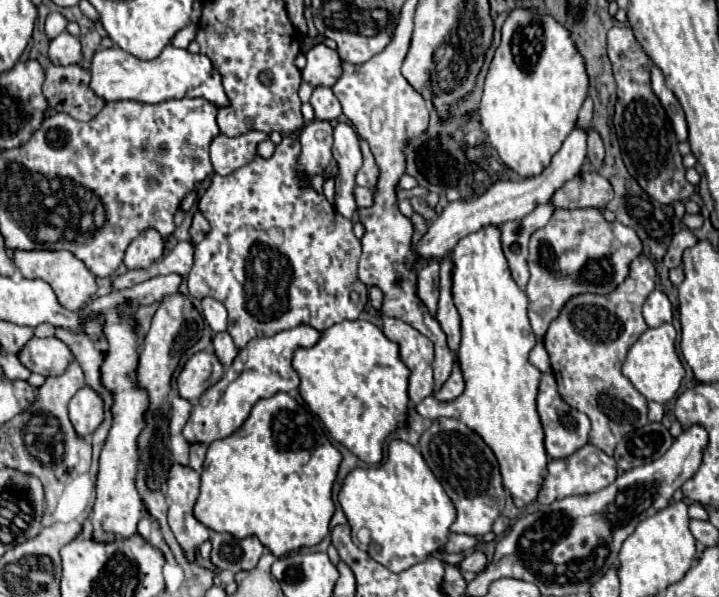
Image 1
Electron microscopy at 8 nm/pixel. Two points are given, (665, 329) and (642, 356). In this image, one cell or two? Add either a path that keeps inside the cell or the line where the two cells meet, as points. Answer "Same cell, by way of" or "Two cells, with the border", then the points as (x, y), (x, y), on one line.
Same cell, by way of (645, 346)

